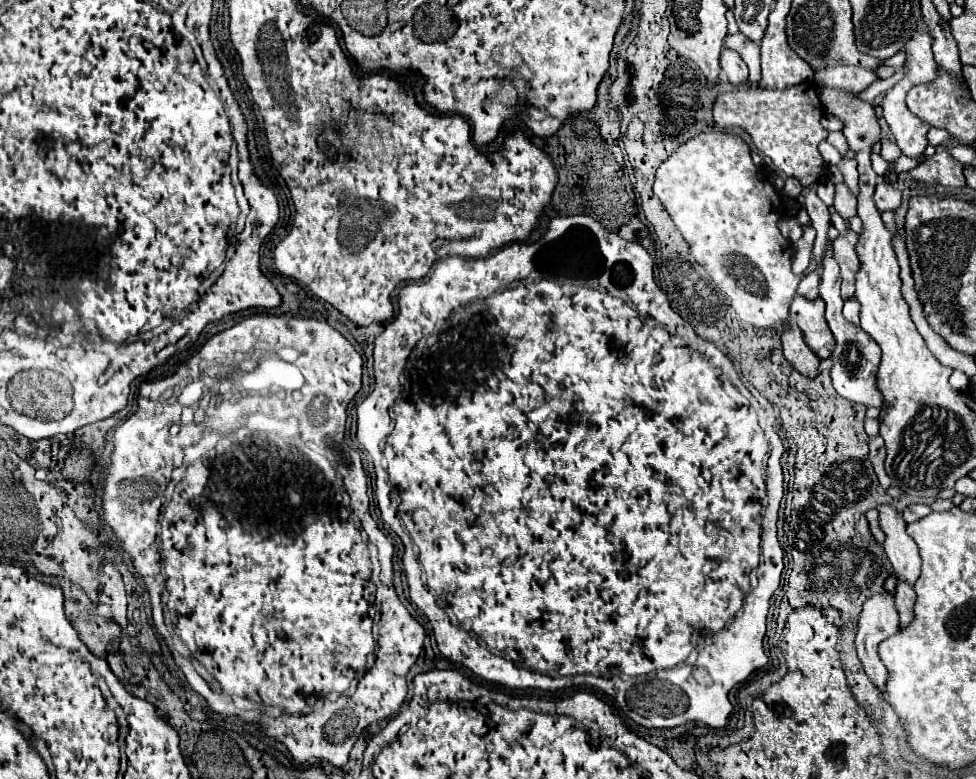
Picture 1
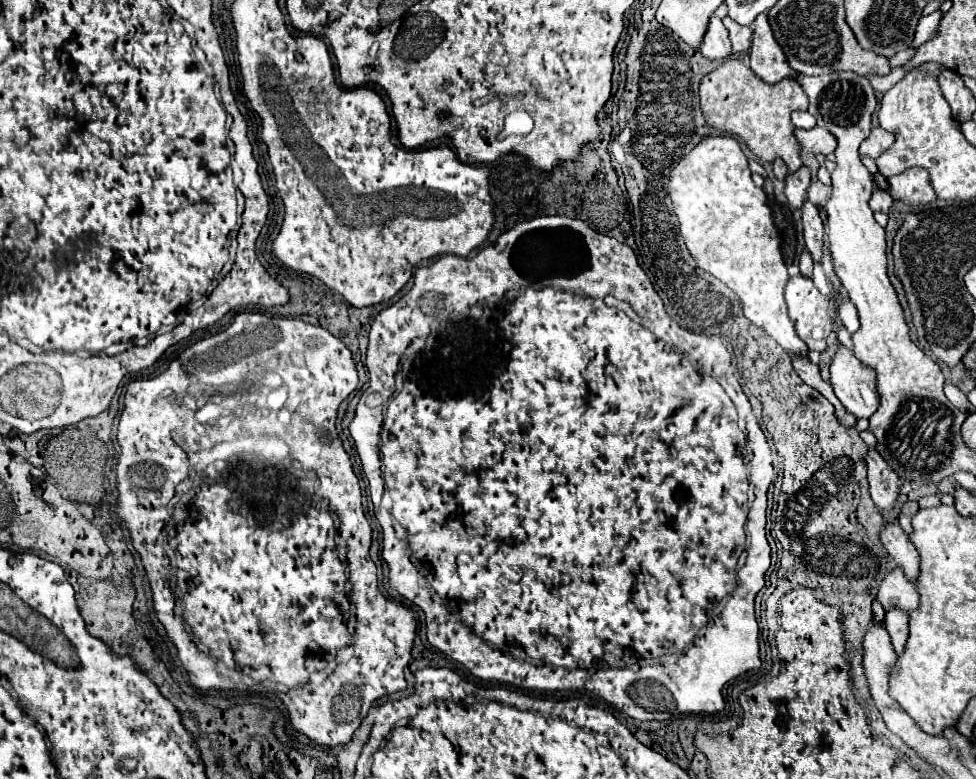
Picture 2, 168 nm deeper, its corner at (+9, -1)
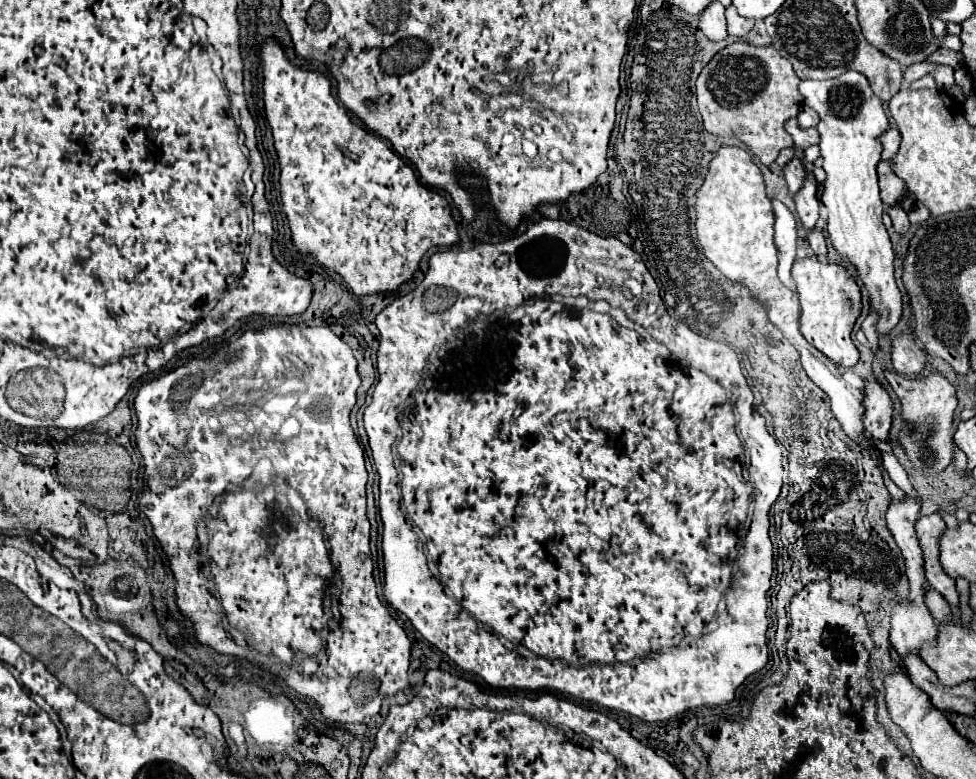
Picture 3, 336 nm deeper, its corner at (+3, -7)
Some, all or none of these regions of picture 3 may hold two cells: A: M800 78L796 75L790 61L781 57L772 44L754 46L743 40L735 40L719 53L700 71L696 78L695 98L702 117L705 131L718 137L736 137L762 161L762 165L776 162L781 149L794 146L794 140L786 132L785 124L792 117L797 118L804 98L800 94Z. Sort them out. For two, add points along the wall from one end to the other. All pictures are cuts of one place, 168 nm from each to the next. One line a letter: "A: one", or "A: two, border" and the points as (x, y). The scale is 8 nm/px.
A: one

